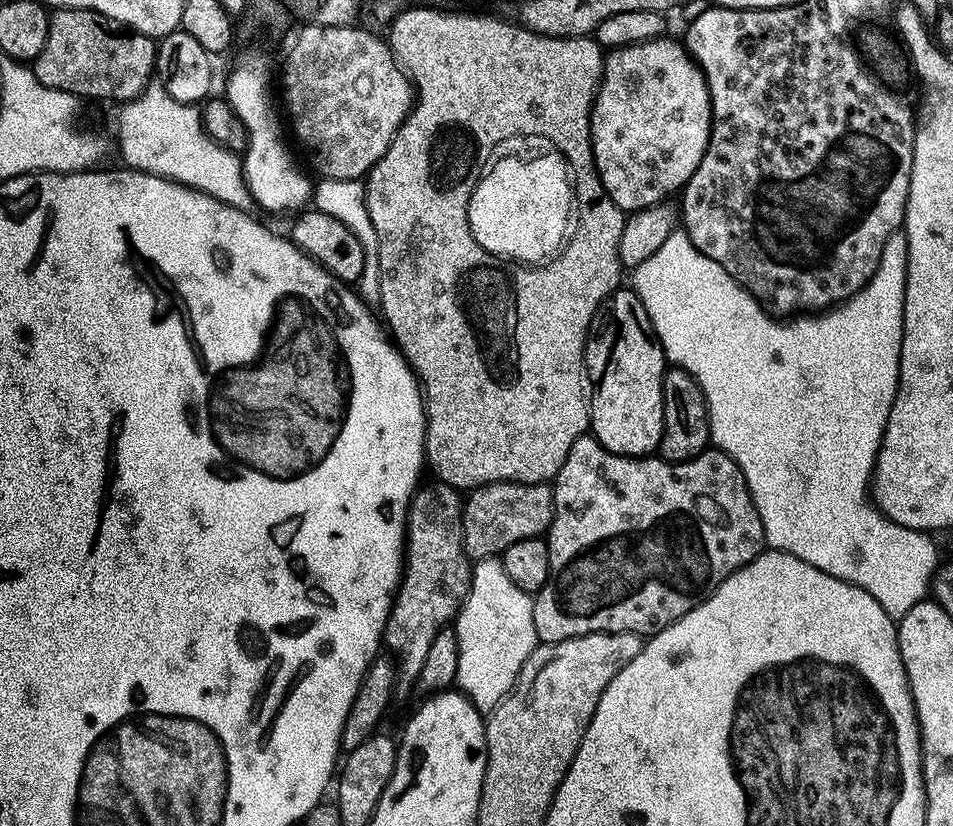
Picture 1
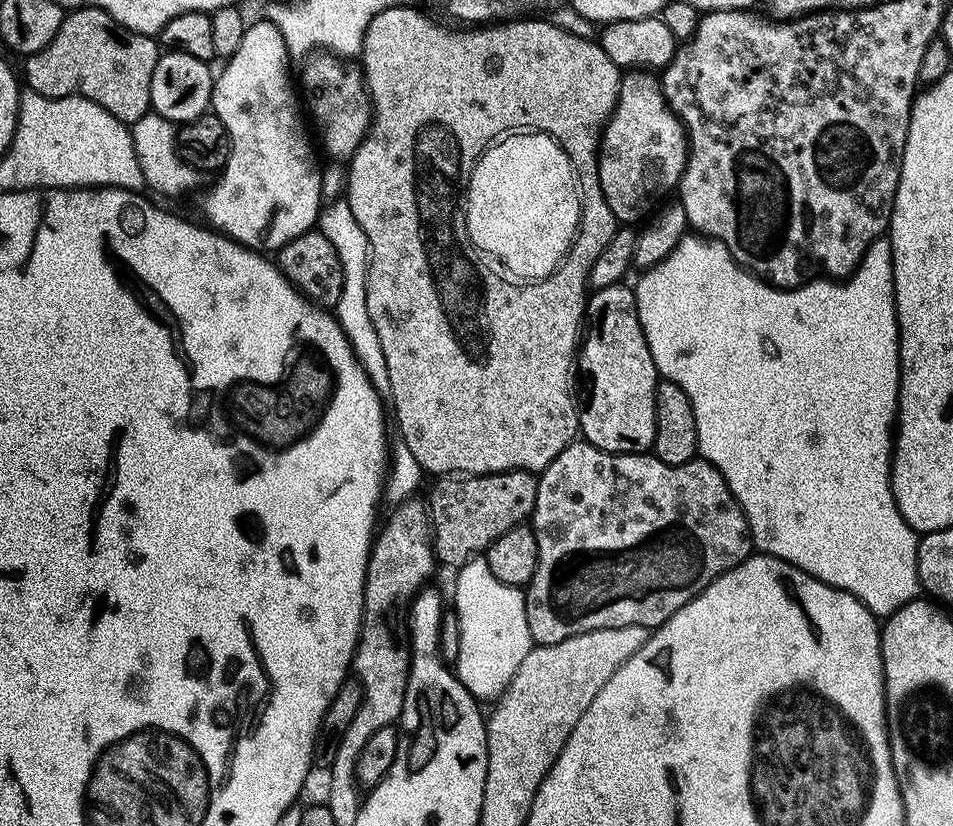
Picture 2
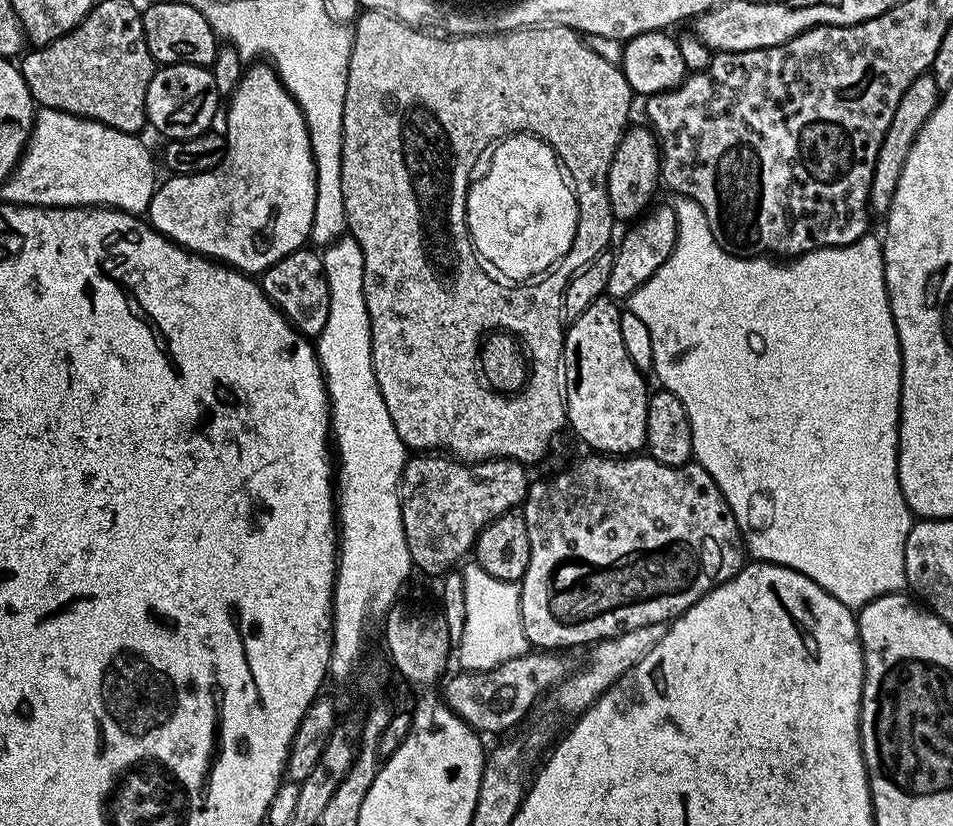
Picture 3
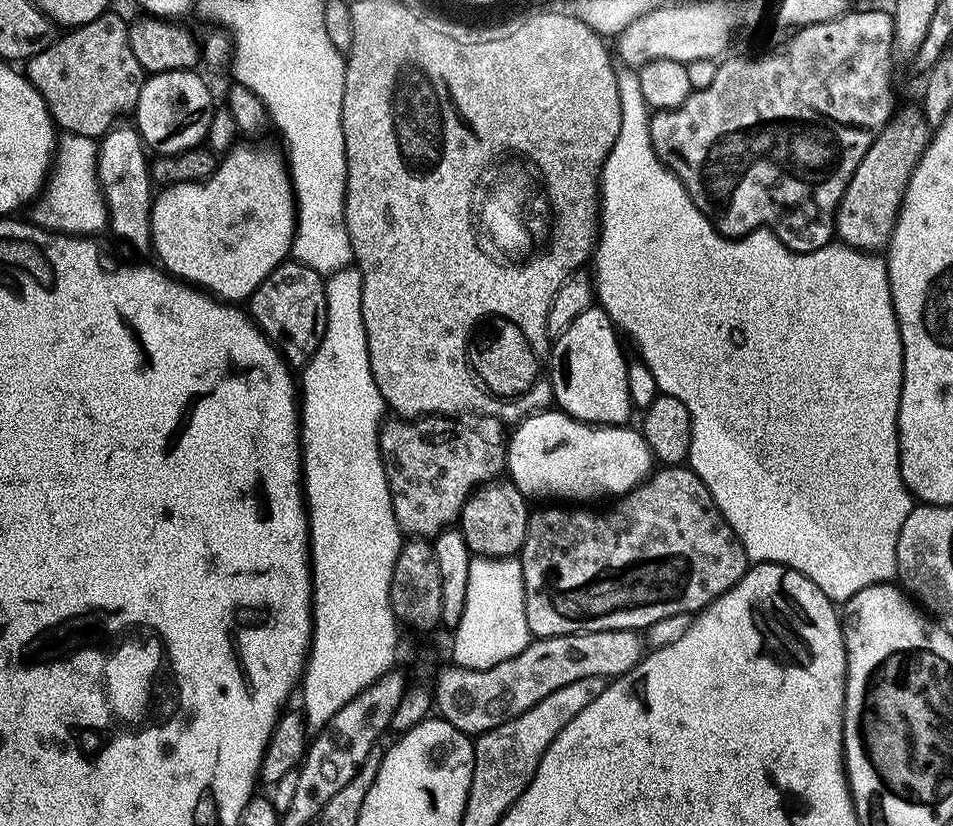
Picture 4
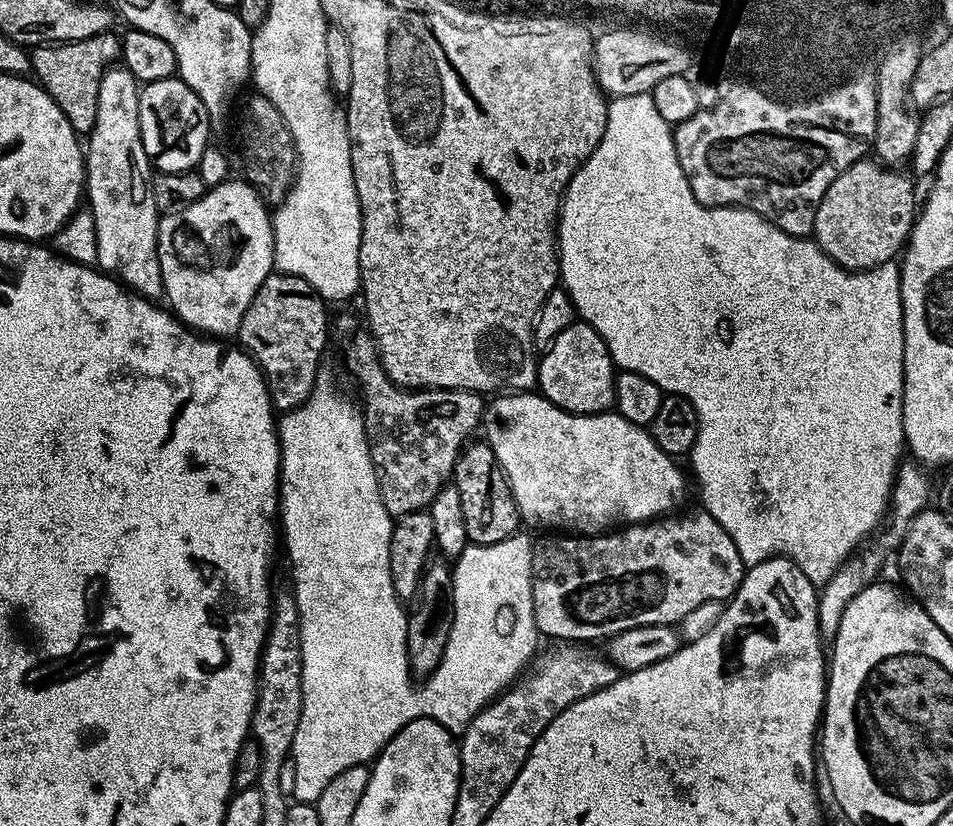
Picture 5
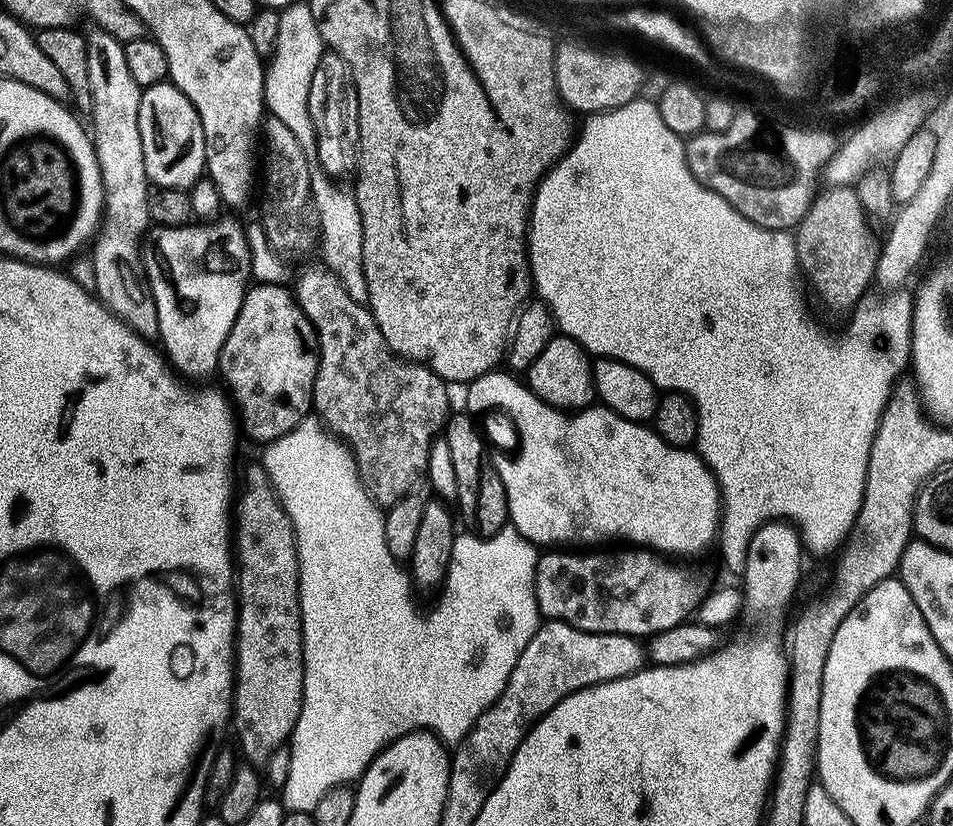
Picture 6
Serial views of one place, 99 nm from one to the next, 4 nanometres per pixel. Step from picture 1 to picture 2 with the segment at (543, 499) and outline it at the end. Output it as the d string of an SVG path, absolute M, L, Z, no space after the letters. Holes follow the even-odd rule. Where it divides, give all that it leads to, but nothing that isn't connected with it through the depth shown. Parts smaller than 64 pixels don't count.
M495 472L485 476L464 476L452 474L435 481L432 493L426 496L430 513L430 524L434 529L434 551L441 565L449 564L452 570L458 570L463 564L469 564L481 554L487 553L488 547L506 530L525 523L534 510L538 498L538 479L531 472Z

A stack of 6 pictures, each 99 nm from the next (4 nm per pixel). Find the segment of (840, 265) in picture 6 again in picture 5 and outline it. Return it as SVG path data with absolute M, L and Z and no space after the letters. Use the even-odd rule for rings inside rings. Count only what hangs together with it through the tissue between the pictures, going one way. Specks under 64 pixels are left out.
M872 158L856 160L848 169L845 167L841 170L838 178L834 178L834 182L830 182L816 211L812 223L812 236L835 264L841 264L843 268L849 270L863 270L895 261L901 255L909 236L912 235L914 217L918 212L918 196L916 200L916 188L911 180L913 177L907 171L906 173L896 171L900 170L885 166Z

